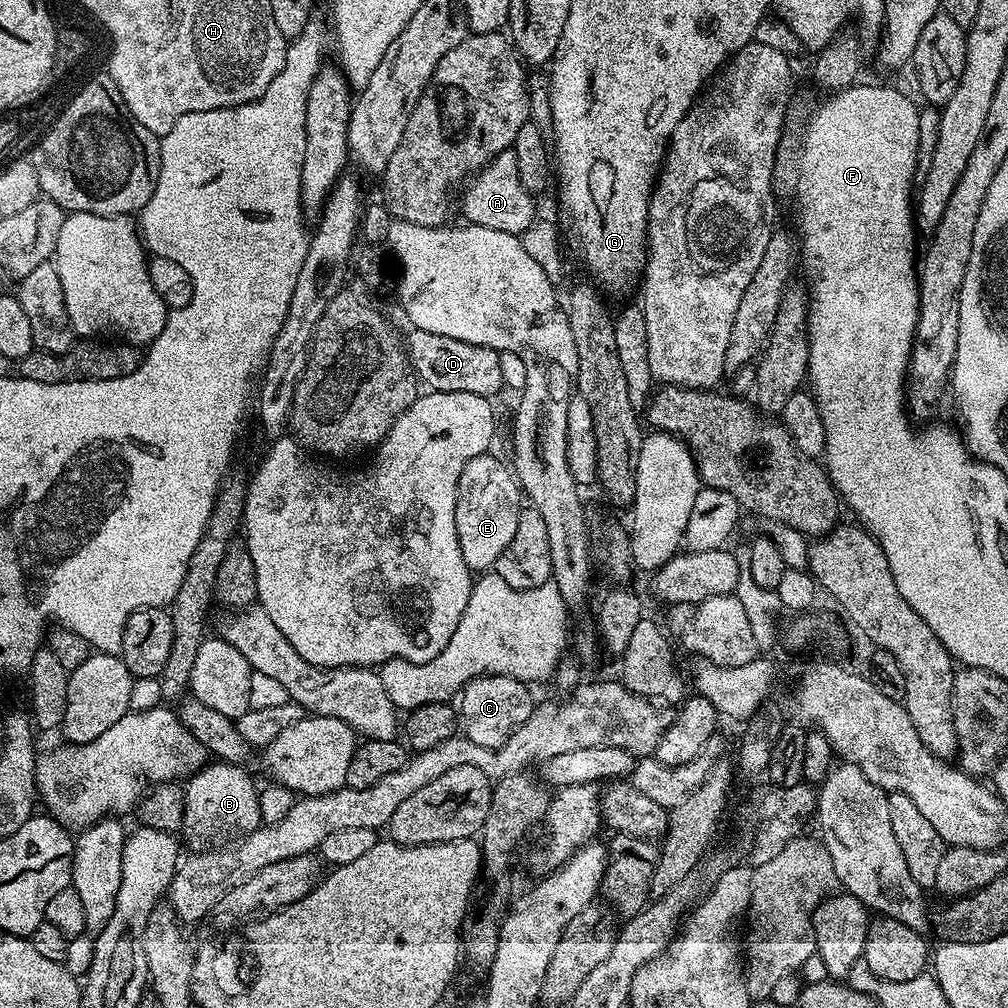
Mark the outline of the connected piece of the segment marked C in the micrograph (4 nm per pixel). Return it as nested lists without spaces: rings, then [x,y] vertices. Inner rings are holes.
[[[476,676],[458,696],[458,724],[464,739],[483,748],[500,748],[530,718],[533,690],[527,683],[508,676]]]

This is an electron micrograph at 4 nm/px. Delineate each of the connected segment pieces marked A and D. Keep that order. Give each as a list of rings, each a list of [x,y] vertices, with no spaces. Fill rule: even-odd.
[[[510,147],[502,150],[479,173],[467,181],[468,189],[464,197],[459,197],[458,208],[464,211],[463,219],[469,224],[490,226],[490,230],[502,230],[502,234],[519,236],[537,219],[536,204],[533,193],[522,186],[522,178],[518,178],[518,158]]]
[[[412,328],[409,331],[409,336],[407,340],[406,336],[406,351],[408,353],[408,358],[412,366],[413,372],[416,373],[417,377],[421,381],[424,380],[428,383],[427,387],[433,392],[465,392],[466,394],[478,394],[479,396],[486,396],[489,398],[495,397],[496,391],[501,391],[504,388],[504,383],[502,382],[502,369],[500,369],[498,358],[500,353],[494,348],[487,348],[486,346],[478,346],[477,344],[471,344],[470,342],[462,342],[458,338],[446,338],[446,334],[430,334],[430,330],[418,330],[417,328]]]

